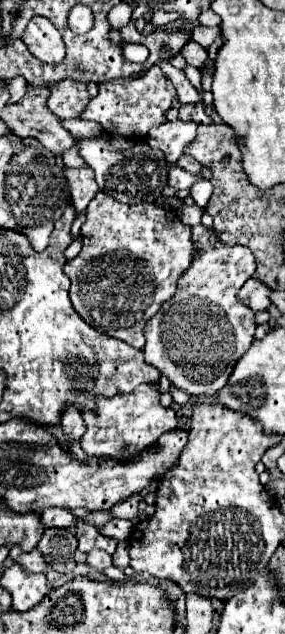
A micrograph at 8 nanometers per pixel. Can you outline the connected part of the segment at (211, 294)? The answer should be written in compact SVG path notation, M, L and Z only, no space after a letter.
M204 225L192 227L192 243L198 247L196 259L186 269L186 273L178 279L178 289L174 297L162 303L162 311L158 311L146 323L144 357L146 357L146 363L158 367L174 387L200 397L200 395L214 395L218 389L226 385L228 375L232 373L236 361L248 351L250 343L254 341L254 331L256 331L254 311L250 311L250 307L246 307L238 299L238 289L254 275L256 261L248 247L242 247L242 245L226 247L214 235L212 227L204 227Z

